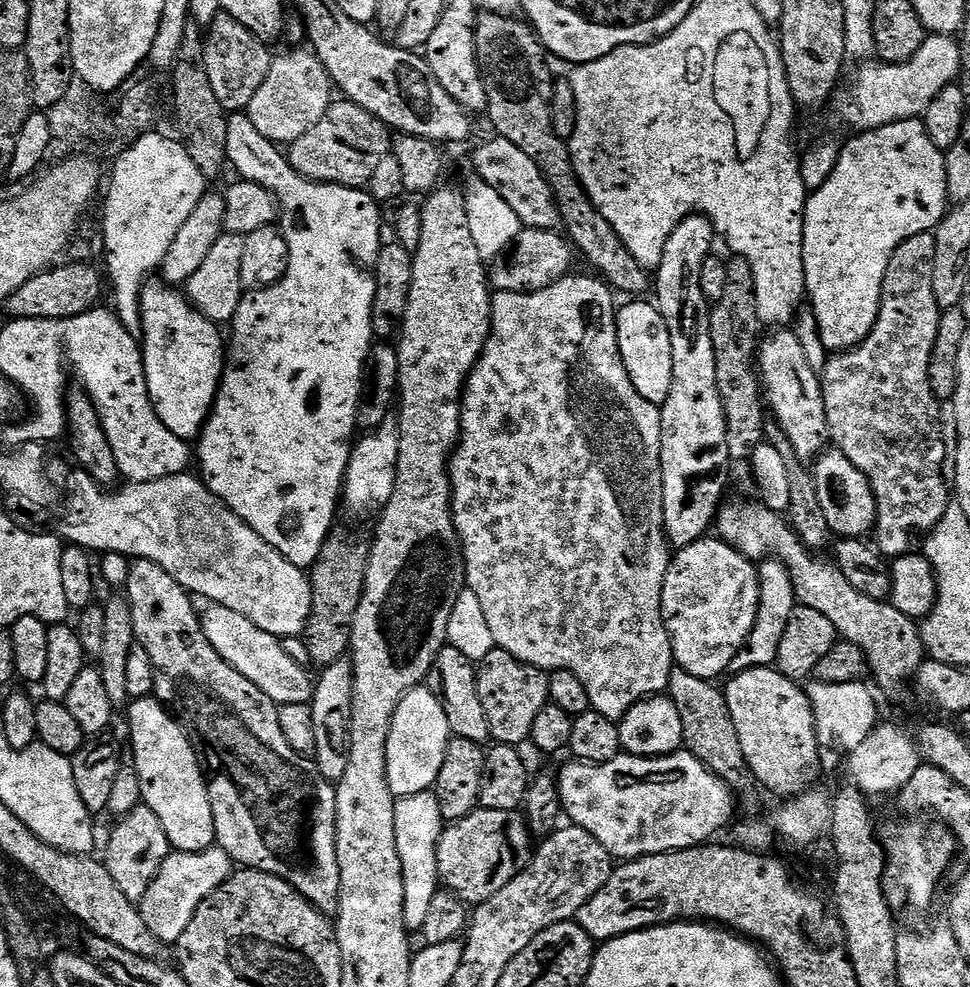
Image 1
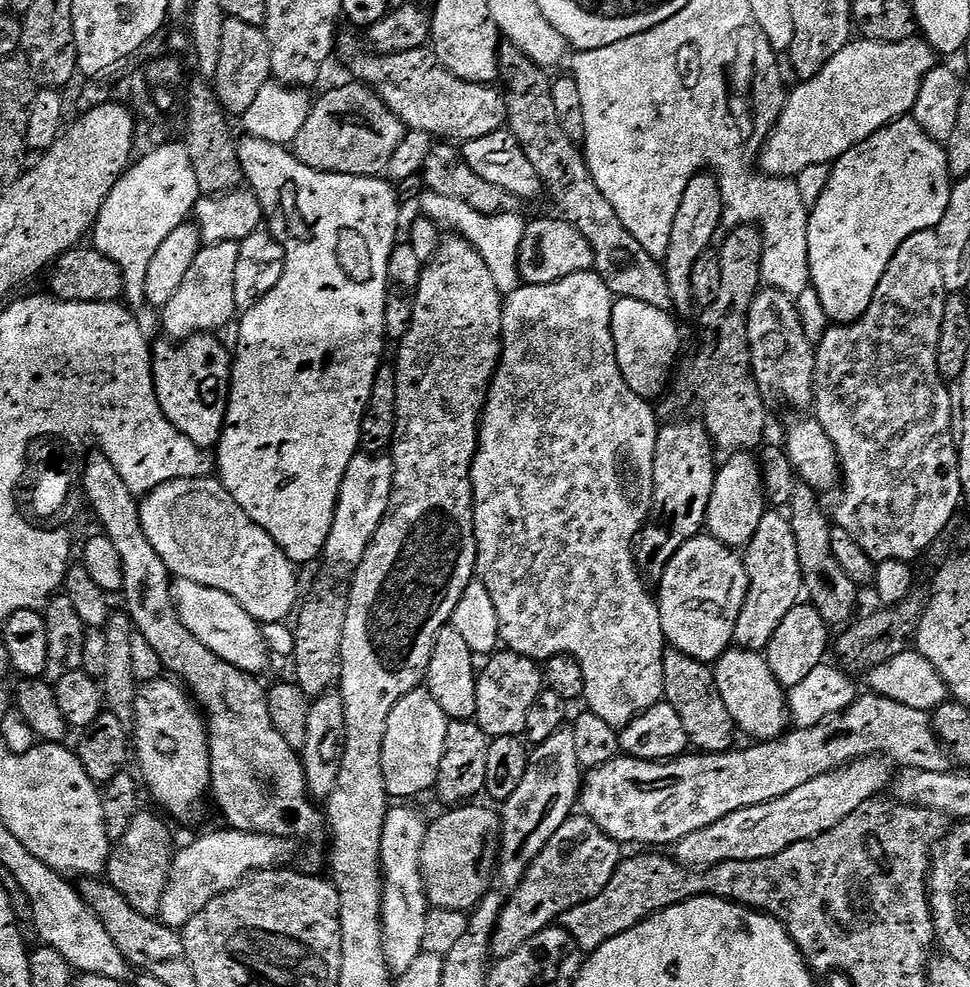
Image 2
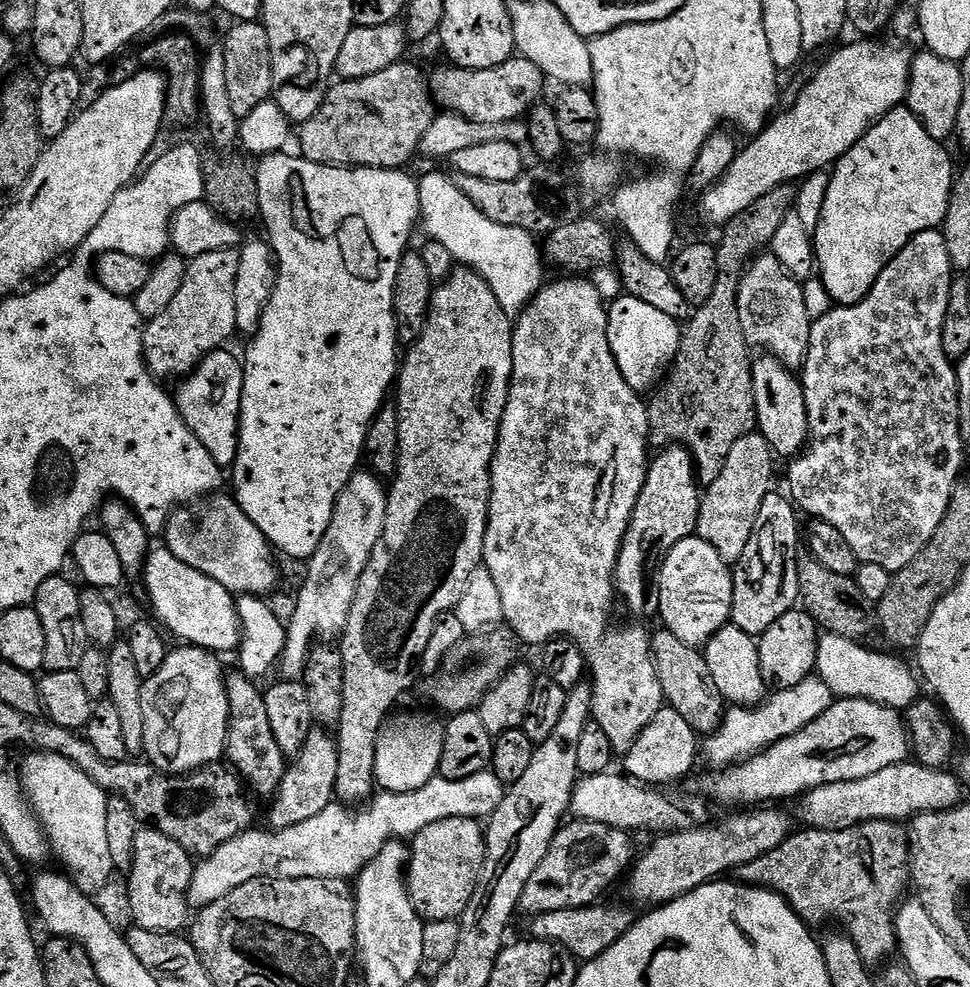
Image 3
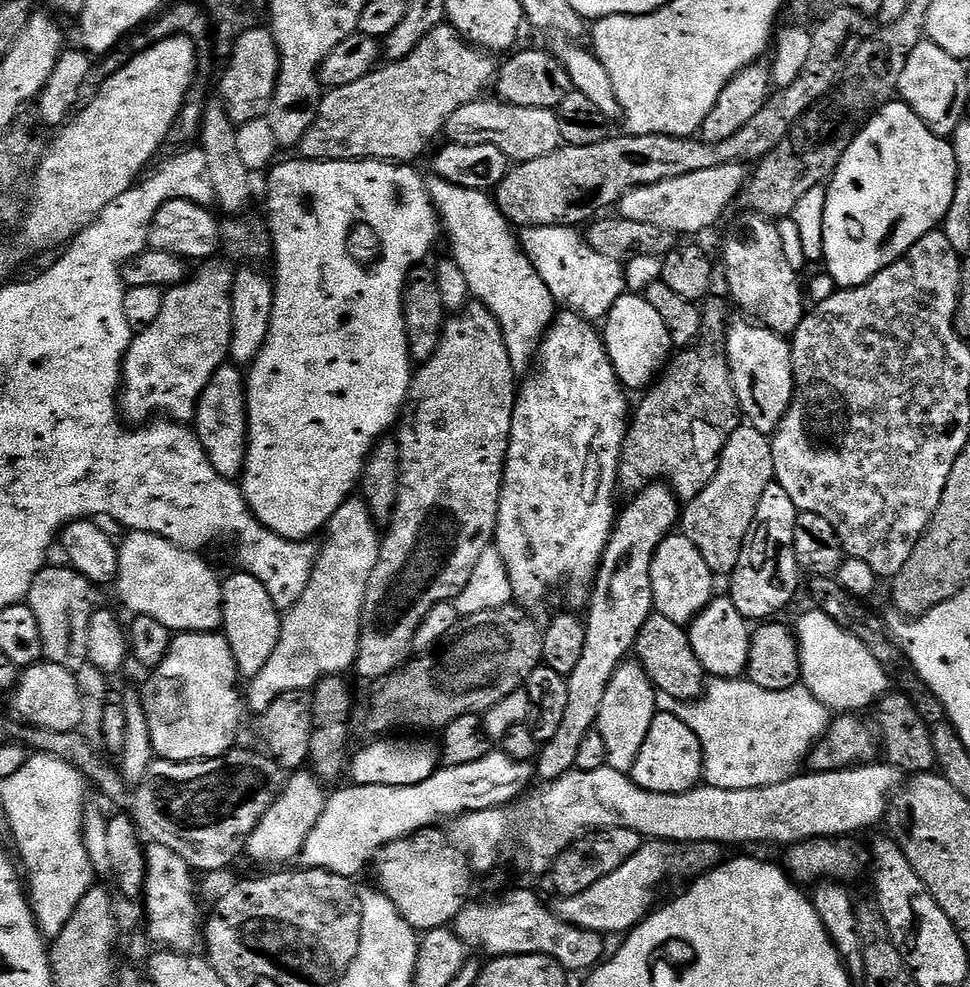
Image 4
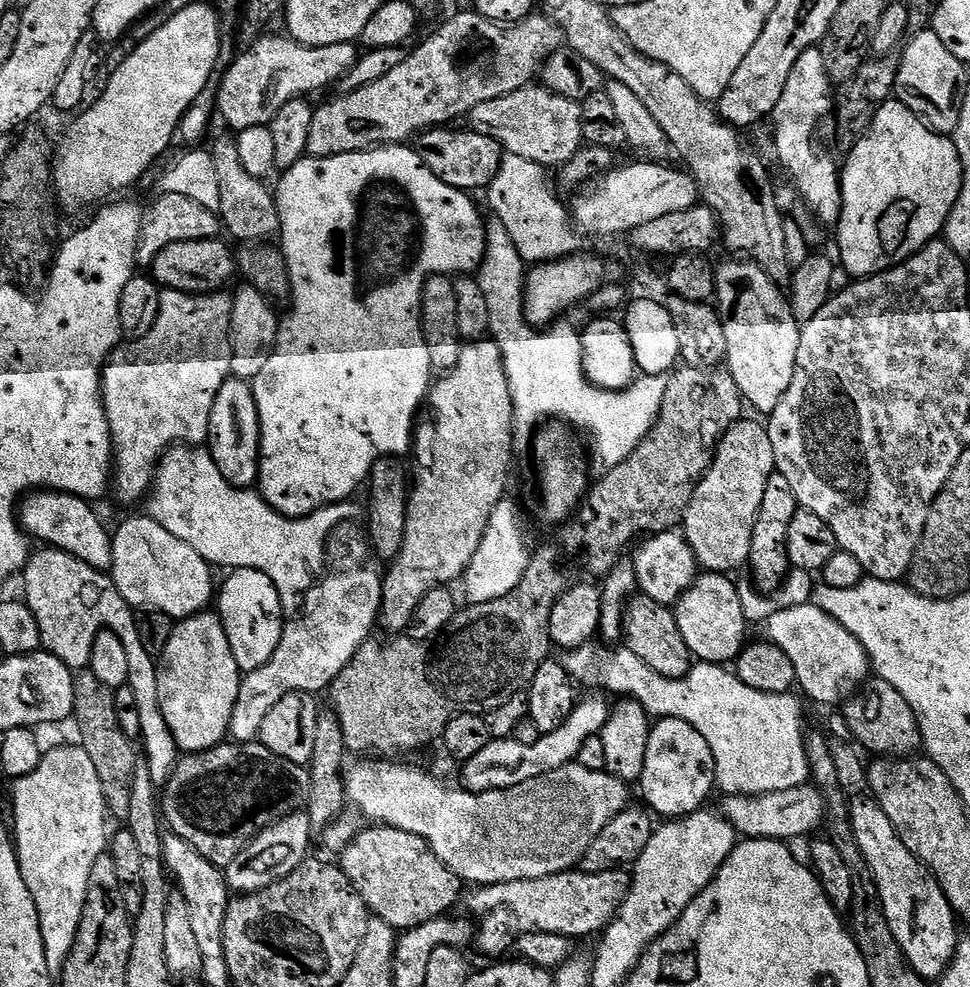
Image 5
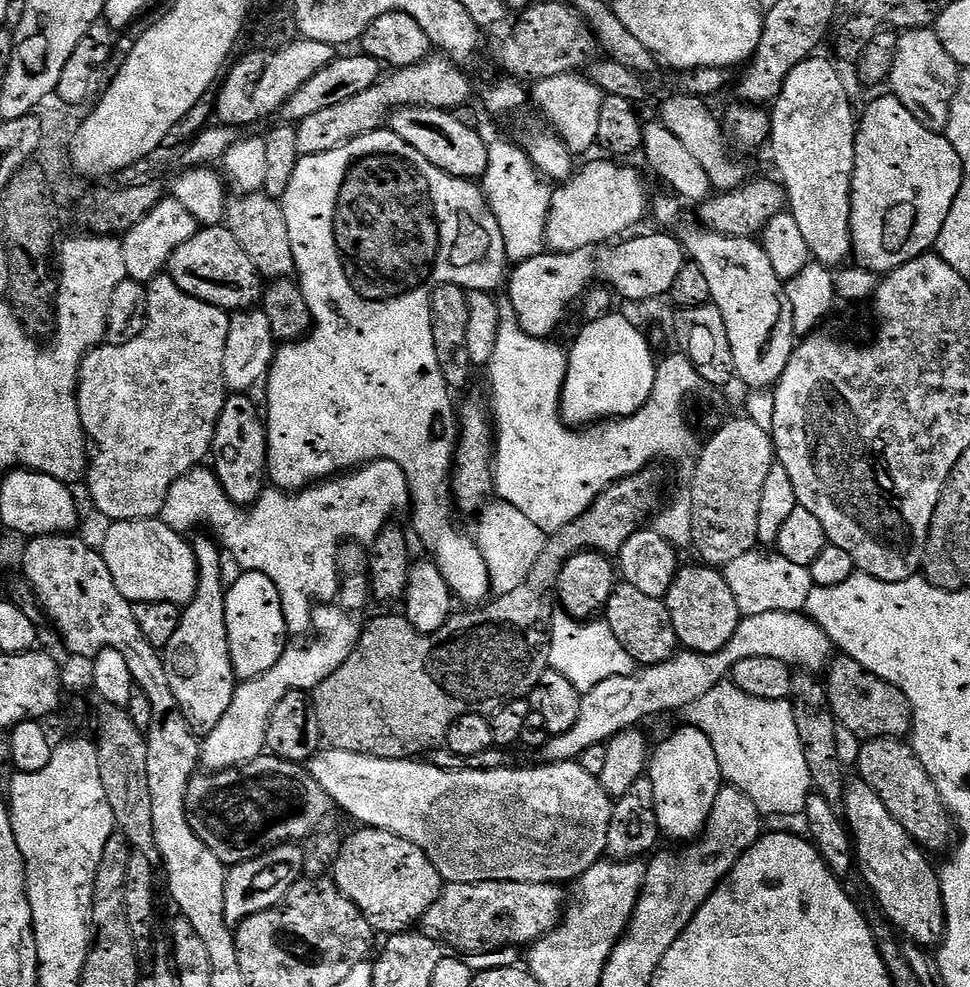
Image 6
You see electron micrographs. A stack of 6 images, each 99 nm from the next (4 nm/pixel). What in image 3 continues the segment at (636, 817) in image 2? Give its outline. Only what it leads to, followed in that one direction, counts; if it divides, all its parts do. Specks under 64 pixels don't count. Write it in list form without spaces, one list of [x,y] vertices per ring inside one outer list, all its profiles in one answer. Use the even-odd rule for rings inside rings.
[[[836,698],[825,713],[798,730],[798,734],[774,742],[774,746],[748,760],[712,770],[709,776],[701,778],[698,792],[720,804],[764,806],[791,796],[799,798],[818,786],[870,778],[870,774],[878,774],[886,766],[905,763],[909,756],[908,725],[897,709],[873,700]]]

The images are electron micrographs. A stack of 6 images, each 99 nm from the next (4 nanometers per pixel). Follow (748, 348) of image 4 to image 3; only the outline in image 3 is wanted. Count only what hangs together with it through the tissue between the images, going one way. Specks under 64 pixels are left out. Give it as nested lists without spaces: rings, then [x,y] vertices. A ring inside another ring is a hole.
[[[764,354],[761,357],[761,360],[756,358],[752,361],[756,427],[777,457],[795,458],[805,451],[808,443],[808,415],[804,385],[795,371],[778,363],[772,356]]]

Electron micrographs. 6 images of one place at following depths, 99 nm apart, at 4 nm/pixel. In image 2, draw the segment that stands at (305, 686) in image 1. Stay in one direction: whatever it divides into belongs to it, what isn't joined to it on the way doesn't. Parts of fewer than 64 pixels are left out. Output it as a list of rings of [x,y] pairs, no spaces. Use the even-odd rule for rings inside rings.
[[[176,580],[174,584],[176,609],[182,618],[182,626],[206,646],[206,650],[214,650],[218,658],[230,662],[243,672],[260,674],[268,664],[270,651],[264,640],[261,625],[230,594],[222,594],[222,590],[214,590],[210,586],[198,586],[198,582]]]

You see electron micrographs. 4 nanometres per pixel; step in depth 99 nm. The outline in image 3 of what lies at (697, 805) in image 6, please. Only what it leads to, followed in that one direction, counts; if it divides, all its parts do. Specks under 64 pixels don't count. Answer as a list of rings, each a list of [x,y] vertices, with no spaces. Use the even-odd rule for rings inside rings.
[[[665,706],[658,710],[658,714],[654,714],[654,722],[650,722],[650,726],[638,734],[638,742],[634,742],[634,746],[623,753],[623,771],[645,786],[668,786],[664,784],[672,784],[691,774],[696,756],[698,760],[698,733],[690,726],[690,722],[686,722],[686,718],[682,718],[682,714]]]

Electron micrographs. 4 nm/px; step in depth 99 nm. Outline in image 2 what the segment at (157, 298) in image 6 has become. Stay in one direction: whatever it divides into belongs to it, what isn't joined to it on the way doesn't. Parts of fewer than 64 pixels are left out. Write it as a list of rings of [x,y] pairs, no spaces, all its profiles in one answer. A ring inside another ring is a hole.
[[[234,242],[204,244],[201,247],[198,258],[194,258],[178,294],[174,294],[174,298],[170,298],[168,305],[162,309],[165,337],[179,342],[201,334],[216,334],[221,331],[219,328],[224,328],[232,319],[232,323],[237,319],[234,273],[238,267],[239,249],[239,244]]]

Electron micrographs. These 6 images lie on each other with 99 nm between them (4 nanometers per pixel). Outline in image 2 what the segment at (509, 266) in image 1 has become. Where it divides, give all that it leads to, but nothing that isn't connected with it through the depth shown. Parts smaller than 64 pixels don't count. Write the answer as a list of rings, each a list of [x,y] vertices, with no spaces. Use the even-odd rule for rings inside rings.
[[[552,216],[532,220],[520,232],[518,270],[524,284],[542,286],[550,282],[558,282],[562,278],[570,278],[570,274],[593,271],[596,267],[594,250],[590,242],[586,242],[586,238],[582,238],[582,234],[578,234],[578,230],[570,226],[570,222]]]

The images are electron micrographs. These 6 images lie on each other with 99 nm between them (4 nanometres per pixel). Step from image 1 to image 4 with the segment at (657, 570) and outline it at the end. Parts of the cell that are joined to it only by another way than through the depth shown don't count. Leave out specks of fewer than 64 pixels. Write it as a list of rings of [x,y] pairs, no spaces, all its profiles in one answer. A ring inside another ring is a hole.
[[[564,310],[553,320],[540,341],[538,364],[539,360],[540,372],[533,371],[516,393],[494,546],[502,554],[502,562],[506,562],[512,598],[517,605],[532,610],[547,598],[551,588],[564,584],[569,602],[583,609],[590,599],[590,589],[600,571],[612,529],[616,527],[620,455],[630,427],[629,393],[616,376],[601,329],[577,312]],[[625,662],[618,666],[614,678],[610,678],[610,686],[606,686],[602,710],[598,710],[595,726],[595,731],[600,732],[606,742],[607,767],[631,773],[638,758],[638,750],[642,750],[642,742],[646,742],[646,734],[650,734],[650,726],[656,717],[657,695],[658,690],[652,685],[652,679],[641,664]]]

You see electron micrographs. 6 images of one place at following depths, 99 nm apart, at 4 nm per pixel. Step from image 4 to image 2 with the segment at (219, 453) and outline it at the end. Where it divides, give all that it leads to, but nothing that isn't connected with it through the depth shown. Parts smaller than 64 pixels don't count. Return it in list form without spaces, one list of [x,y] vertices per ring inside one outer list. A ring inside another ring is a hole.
[[[201,334],[179,342],[160,338],[152,348],[152,377],[158,402],[173,426],[202,450],[219,445],[228,413],[228,393],[232,390],[234,356],[220,338],[216,334]]]

